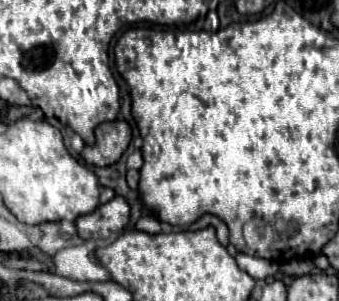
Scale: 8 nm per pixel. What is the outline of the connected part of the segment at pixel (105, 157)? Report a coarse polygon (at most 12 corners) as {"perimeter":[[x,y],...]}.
{"perimeter":[[125,119],[101,123],[81,157],[97,167],[119,161],[131,141]]}

